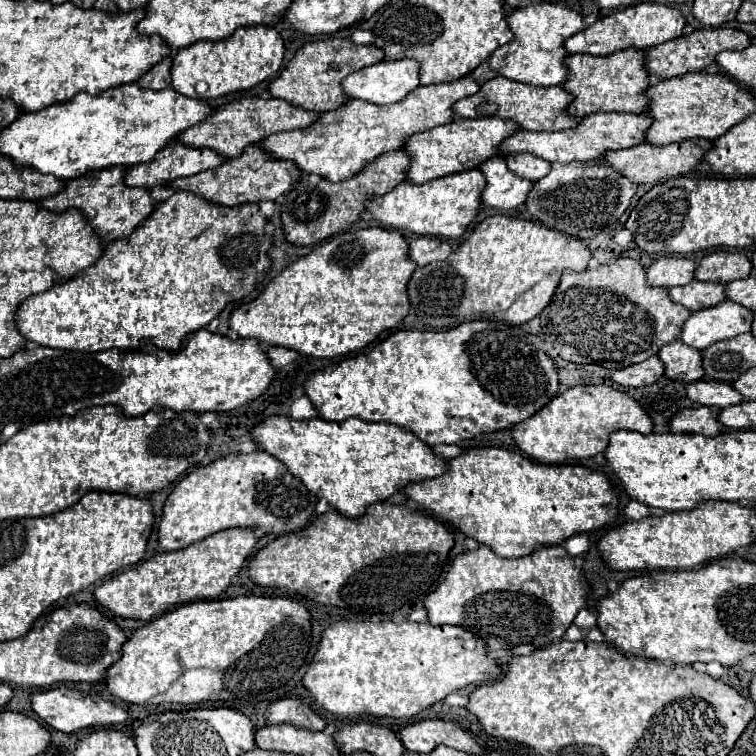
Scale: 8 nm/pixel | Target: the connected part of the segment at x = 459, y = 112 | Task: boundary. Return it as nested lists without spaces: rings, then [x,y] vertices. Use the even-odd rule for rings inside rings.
[[[495,77],[481,85],[479,93],[465,97],[455,103],[455,115],[457,117],[501,117],[515,121],[521,129],[527,131],[561,131],[561,129],[573,129],[579,125],[581,119],[567,113],[569,103],[573,101],[573,95],[567,93],[563,87],[535,87],[525,85],[519,81],[511,81],[505,77]]]

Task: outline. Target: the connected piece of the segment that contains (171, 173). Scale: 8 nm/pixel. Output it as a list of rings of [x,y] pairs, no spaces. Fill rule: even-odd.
[[[173,143],[159,151],[153,161],[133,165],[129,167],[125,181],[131,187],[163,187],[179,177],[189,177],[201,171],[217,169],[217,165],[223,165],[225,157],[215,153],[207,147],[189,147],[183,143]]]

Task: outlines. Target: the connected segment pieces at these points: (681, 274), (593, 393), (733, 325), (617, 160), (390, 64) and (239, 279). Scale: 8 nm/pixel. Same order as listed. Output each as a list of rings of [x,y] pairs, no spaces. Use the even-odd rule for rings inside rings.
[[[659,257],[647,269],[647,281],[653,287],[687,285],[695,277],[695,261],[689,257]]]
[[[577,385],[563,389],[537,415],[517,423],[511,429],[511,435],[519,449],[529,453],[529,457],[539,463],[567,463],[603,453],[609,445],[609,435],[619,429],[649,435],[653,431],[653,421],[645,409],[623,391],[607,385]]]
[[[727,299],[721,305],[695,311],[683,327],[681,341],[703,351],[717,341],[725,341],[751,331],[751,323],[753,311]]]
[[[687,139],[681,143],[671,143],[671,145],[647,145],[641,143],[637,147],[629,149],[619,149],[619,151],[607,151],[605,161],[607,165],[613,165],[617,171],[621,171],[625,177],[629,177],[633,183],[661,183],[679,175],[689,173],[695,169],[703,159],[707,149],[713,149],[713,141],[709,139]]]
[[[413,59],[383,61],[355,71],[343,79],[343,89],[353,99],[363,99],[373,105],[403,101],[419,87],[421,65]]]
[[[177,191],[171,199],[157,203],[155,211],[149,215],[149,219],[145,219],[127,239],[117,239],[113,243],[109,243],[105,247],[103,257],[93,263],[91,267],[87,267],[85,271],[77,273],[73,279],[69,279],[65,285],[57,285],[45,293],[33,295],[29,297],[15,315],[17,321],[17,329],[19,333],[25,335],[27,341],[39,343],[43,347],[53,347],[53,349],[67,349],[67,351],[89,351],[89,353],[99,353],[99,351],[107,351],[107,349],[139,349],[145,343],[151,343],[159,349],[179,349],[181,341],[193,333],[199,331],[203,327],[207,327],[213,319],[219,317],[219,313],[237,299],[247,297],[267,275],[267,271],[271,269],[271,257],[269,257],[269,249],[273,247],[273,239],[265,233],[265,225],[267,225],[267,217],[259,211],[257,203],[245,203],[245,205],[237,205],[237,207],[219,207],[219,205],[211,205],[209,201],[205,201],[201,195],[193,195],[191,191]]]

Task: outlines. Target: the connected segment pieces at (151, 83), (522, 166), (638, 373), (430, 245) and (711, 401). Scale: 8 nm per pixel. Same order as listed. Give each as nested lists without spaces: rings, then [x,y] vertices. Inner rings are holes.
[[[165,57],[155,67],[151,67],[139,79],[139,85],[149,87],[149,89],[165,89],[165,87],[169,87],[171,85],[171,57]]]
[[[531,153],[507,155],[505,163],[509,169],[513,169],[515,175],[529,179],[529,181],[539,181],[541,177],[545,177],[549,173],[549,167],[551,167],[549,161],[545,161],[537,155],[531,155]]]
[[[653,355],[643,363],[613,371],[613,381],[623,387],[645,387],[645,385],[653,385],[663,375],[663,371],[665,371],[663,361],[657,355]]]
[[[419,237],[411,241],[409,257],[413,257],[413,261],[419,267],[425,267],[433,261],[445,261],[451,253],[453,253],[453,247],[447,241],[439,237]]]
[[[695,381],[687,385],[687,395],[691,401],[699,403],[699,405],[707,405],[707,407],[731,407],[731,405],[739,405],[743,403],[743,397],[737,395],[737,391],[727,385],[727,383],[719,383],[719,381]]]

